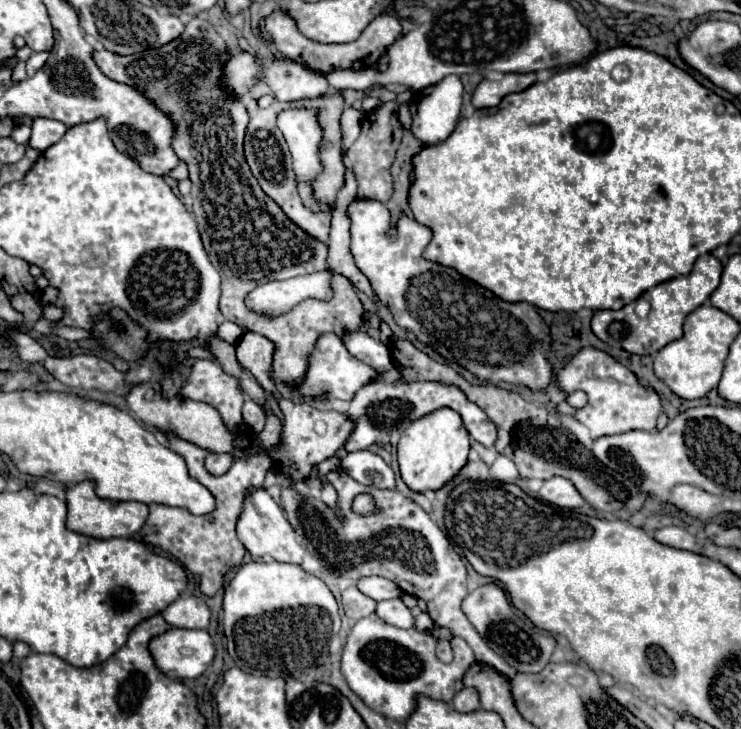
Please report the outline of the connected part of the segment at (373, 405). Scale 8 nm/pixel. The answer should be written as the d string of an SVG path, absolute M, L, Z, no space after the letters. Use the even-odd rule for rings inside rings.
M392 368L386 374L380 376L380 382L370 382L364 388L360 388L360 392L356 392L356 396L350 400L348 404L348 416L352 416L352 420L356 420L356 428L352 430L352 436L346 440L344 448L348 452L356 452L356 450L366 450L372 444L380 444L386 446L390 444L390 438L396 430L406 430L408 424L412 424L414 420L428 416L440 408L452 408L460 414L468 434L478 440L484 446L494 444L496 440L496 426L494 422L476 406L472 404L456 386L446 386L440 382L410 382L410 384L396 384L396 380L400 378L398 370Z

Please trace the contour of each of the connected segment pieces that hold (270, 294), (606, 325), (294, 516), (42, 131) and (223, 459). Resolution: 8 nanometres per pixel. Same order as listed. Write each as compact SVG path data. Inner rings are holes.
M324 270L282 282L266 282L246 296L248 308L260 312L260 316L282 316L308 298L330 300L332 274L332 270Z
M704 254L696 260L694 270L688 276L676 276L674 282L662 282L650 292L646 292L646 300L650 302L650 314L646 318L638 318L634 312L634 302L626 304L620 310L596 310L592 318L592 332L606 342L612 348L622 348L630 354L654 354L672 340L678 340L682 336L682 322L684 318L696 310L704 300L710 298L710 294L720 284L722 264L716 256Z
M336 468L326 476L338 492L338 502L334 508L330 508L322 500L314 500L314 510L306 510L306 500L302 500L300 492L290 482L280 484L280 500L286 518L298 534L300 544L304 544L304 548L308 550L308 554L312 554L324 570L332 570L354 582L372 574L396 582L402 592L422 598L428 604L428 614L434 624L446 626L452 630L454 636L464 638L474 650L478 662L494 666L506 678L514 678L516 670L486 646L486 642L480 638L480 634L460 610L460 602L468 594L466 566L456 554L450 538L438 528L434 520L430 520L426 510L416 502L404 498L398 490L378 490L372 486L358 484L342 468ZM360 492L370 492L376 498L376 504L380 508L378 514L358 516L350 510L352 498Z
M34 118L32 122L32 136L30 136L30 146L44 152L46 148L50 148L52 144L56 144L64 134L66 134L66 126L60 124L58 120L52 118Z
M210 452L208 458L206 458L206 470L212 474L212 476L220 476L224 472L228 472L228 468L232 466L236 458L232 454L218 454L218 452Z

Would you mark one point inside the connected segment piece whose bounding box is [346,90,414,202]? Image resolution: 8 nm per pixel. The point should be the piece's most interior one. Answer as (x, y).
(371, 156)

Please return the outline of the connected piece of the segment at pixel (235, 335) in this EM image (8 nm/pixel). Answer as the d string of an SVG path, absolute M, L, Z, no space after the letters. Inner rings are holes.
M224 320L224 322L220 324L220 328L218 328L218 336L220 336L222 340L226 340L228 344L236 344L236 342L242 338L242 334L244 334L244 328L240 328L238 324L228 322L228 320Z

